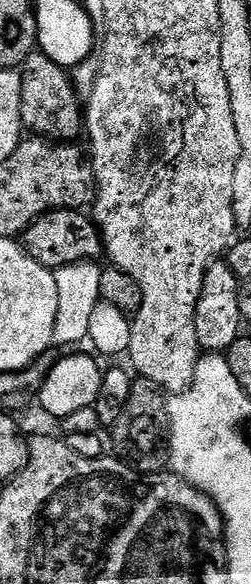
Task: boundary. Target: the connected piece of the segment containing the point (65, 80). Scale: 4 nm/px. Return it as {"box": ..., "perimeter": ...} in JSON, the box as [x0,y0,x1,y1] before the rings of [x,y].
{"box":[21,50,83,141],"perimeter":[[[41,50],[32,51],[27,61],[21,64],[21,88],[23,89],[23,105],[21,106],[21,125],[26,132],[50,141],[77,141],[83,135],[83,99],[77,90],[73,76],[66,68],[59,66],[51,57]]]}

